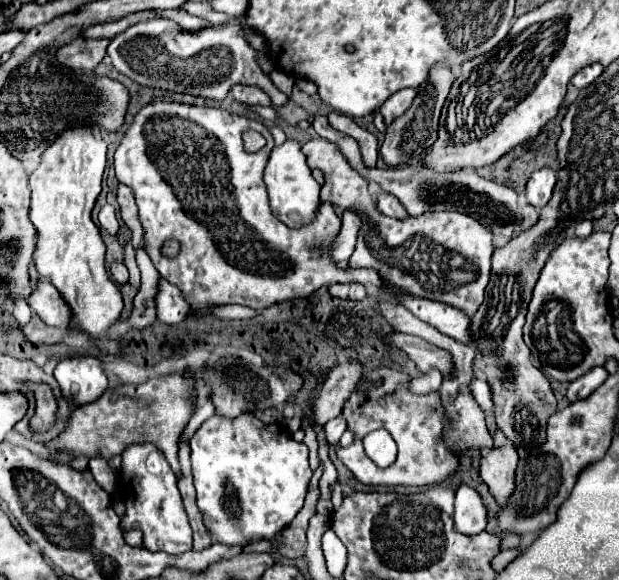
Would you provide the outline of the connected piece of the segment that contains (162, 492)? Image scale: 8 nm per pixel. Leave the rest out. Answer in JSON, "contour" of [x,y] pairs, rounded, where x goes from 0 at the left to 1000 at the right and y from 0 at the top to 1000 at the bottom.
{"contour":[[[210,767],[210,774],[197,781],[194,829],[197,857],[204,864],[197,912],[226,912],[233,919],[233,943],[239,950],[294,957],[310,947],[310,912],[284,840],[284,819],[252,767]]]}

